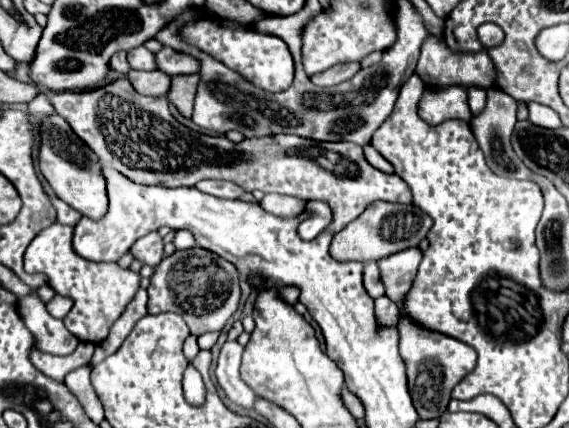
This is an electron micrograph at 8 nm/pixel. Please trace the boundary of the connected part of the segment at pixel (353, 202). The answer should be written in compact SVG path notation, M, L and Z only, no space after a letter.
M126 78L112 80L102 88L92 90L62 90L50 94L50 102L56 108L72 130L82 138L102 160L104 166L118 170L126 178L138 184L162 184L162 186L194 186L198 180L228 180L238 184L244 192L262 190L264 194L276 192L303 200L324 200L332 208L332 222L326 226L324 232L340 232L348 222L358 218L370 202L388 200L388 202L402 202L412 204L408 184L394 174L386 174L376 170L364 158L362 146L354 142L316 142L294 134L276 134L276 136L262 136L262 138L244 138L242 142L232 142L226 136L206 136L194 132L180 124L168 110L168 102L164 96L150 98L138 96Z

